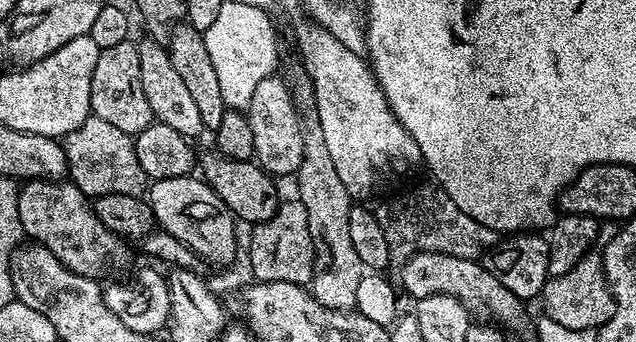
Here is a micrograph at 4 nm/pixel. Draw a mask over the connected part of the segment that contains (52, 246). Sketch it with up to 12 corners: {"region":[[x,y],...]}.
{"region":[[26,180],[21,232],[96,278],[129,249],[72,181]]}

